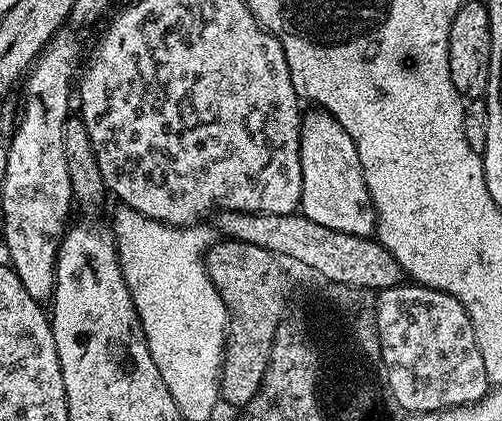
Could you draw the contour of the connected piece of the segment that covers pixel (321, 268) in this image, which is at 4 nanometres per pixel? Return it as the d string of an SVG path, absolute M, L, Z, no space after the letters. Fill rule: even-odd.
M222 210L216 215L215 226L226 239L234 242L255 244L259 248L271 249L272 252L291 256L298 267L314 270L322 274L326 283L357 286L359 289L380 292L400 286L403 282L403 271L395 256L372 237L360 238L307 220L304 214L248 214L238 210Z

